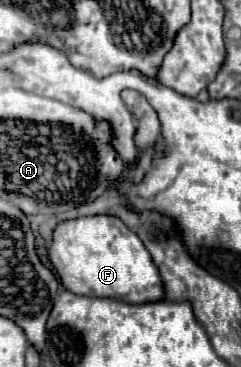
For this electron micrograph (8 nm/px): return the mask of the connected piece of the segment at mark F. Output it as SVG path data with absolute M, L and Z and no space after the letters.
M80 215L58 223L52 231L48 259L56 267L62 285L88 297L110 297L126 303L150 303L164 299L162 281L144 243L116 215Z

